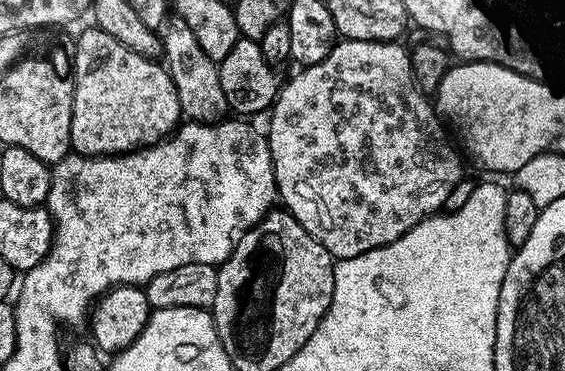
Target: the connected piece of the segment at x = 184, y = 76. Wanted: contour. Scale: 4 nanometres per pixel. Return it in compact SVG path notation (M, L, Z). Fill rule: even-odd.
M178 18L173 19L173 24L170 24L162 32L164 41L162 63L174 82L174 90L178 90L180 111L189 121L218 124L230 112L226 93L222 91L220 65L210 58L210 54L206 54L206 50L202 50L202 46L198 46L198 38L194 38L190 26L186 26Z

